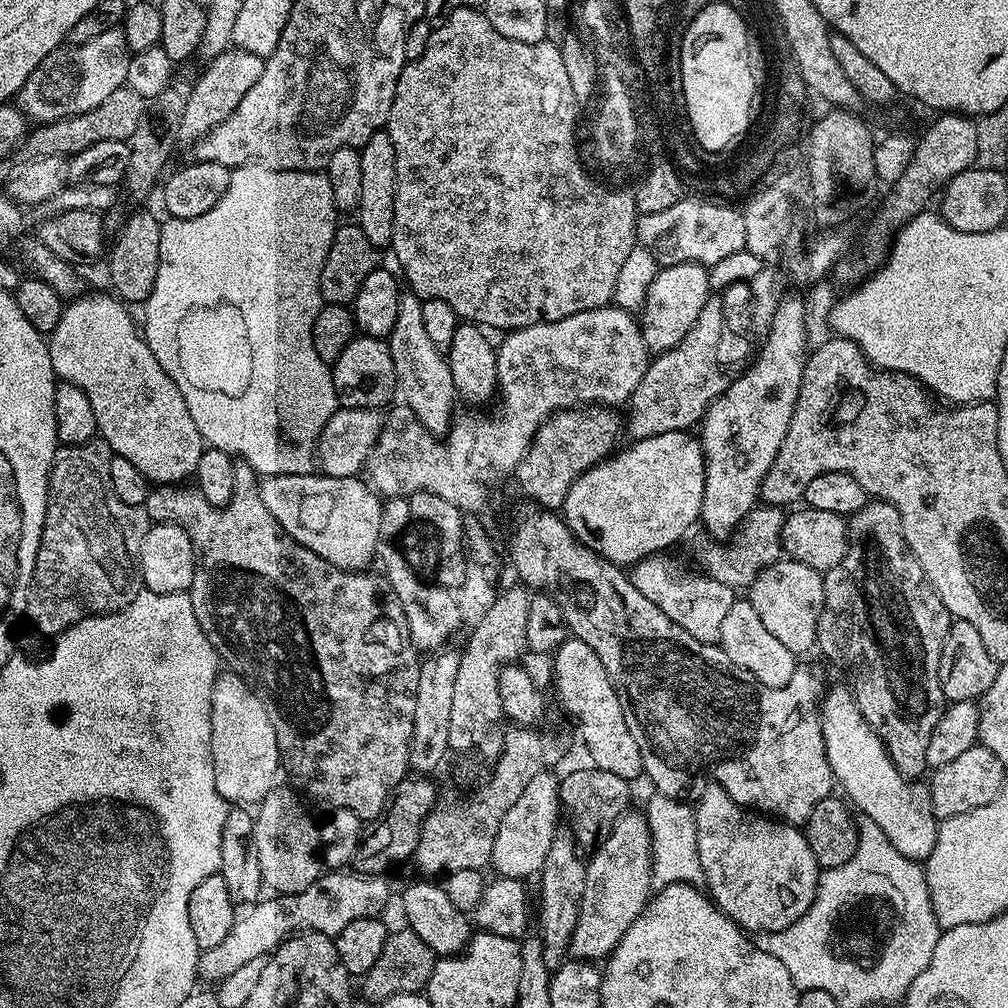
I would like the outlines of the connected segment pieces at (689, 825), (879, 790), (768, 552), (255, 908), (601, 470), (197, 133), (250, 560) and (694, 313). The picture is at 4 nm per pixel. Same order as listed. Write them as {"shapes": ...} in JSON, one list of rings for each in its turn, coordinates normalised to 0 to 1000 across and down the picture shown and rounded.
{"shapes":[[[[647,788],[641,801],[643,822],[647,832],[647,879],[654,883],[666,877],[695,876],[698,864],[692,851],[690,807],[686,797],[664,790]]],[[[840,682],[820,684],[813,703],[813,719],[826,771],[837,781],[846,803],[861,810],[883,831],[891,847],[910,855],[920,854],[927,843],[931,814],[925,803],[920,777],[897,770],[889,761],[871,728],[855,712]]],[[[769,500],[746,504],[742,513],[730,525],[724,538],[702,538],[706,540],[698,540],[691,546],[690,552],[694,555],[693,566],[727,585],[745,583],[753,567],[767,560],[769,556],[775,555],[774,535],[779,511],[779,505]]],[[[325,863],[318,867],[304,883],[299,885],[283,885],[271,888],[271,893],[265,891],[249,898],[243,907],[235,908],[232,919],[228,919],[228,927],[224,927],[221,935],[216,938],[208,938],[201,941],[198,946],[198,958],[196,968],[199,973],[211,972],[217,974],[228,969],[232,962],[239,961],[244,954],[251,953],[256,947],[266,948],[274,943],[283,933],[299,925],[314,925],[326,931],[332,931],[347,915],[364,909],[376,910],[377,904],[385,897],[385,877],[377,867],[360,867],[352,869],[349,863]]],[[[686,428],[653,431],[624,441],[620,448],[612,447],[606,454],[582,464],[564,482],[558,505],[560,519],[576,540],[616,562],[630,562],[673,539],[686,526],[687,519],[694,516],[698,489],[698,441]]],[[[233,46],[225,48],[220,54],[209,57],[205,61],[206,68],[198,76],[193,76],[190,84],[188,101],[185,101],[185,113],[181,113],[181,121],[179,122],[179,139],[183,141],[185,139],[187,139],[186,141],[193,141],[199,139],[210,127],[215,127],[237,105],[240,97],[244,97],[244,89],[248,89],[248,85],[252,85],[252,81],[256,81],[256,77],[260,77],[262,62],[263,57],[256,54],[248,54],[244,50]]],[[[235,458],[232,462],[232,490],[228,494],[226,501],[221,506],[202,506],[206,508],[183,508],[183,492],[179,486],[173,486],[172,481],[160,480],[152,483],[147,489],[145,498],[141,502],[143,507],[147,510],[148,517],[157,520],[176,520],[181,522],[181,526],[185,526],[185,530],[188,534],[188,538],[192,542],[192,550],[194,551],[194,564],[192,565],[192,577],[190,582],[187,584],[187,592],[190,595],[192,601],[192,609],[196,613],[196,621],[200,621],[200,625],[204,629],[204,633],[208,633],[208,637],[212,641],[212,645],[218,650],[219,656],[229,666],[234,667],[237,671],[244,676],[247,681],[252,685],[252,688],[256,688],[256,692],[260,696],[260,700],[264,704],[264,708],[268,708],[268,717],[272,719],[272,728],[276,732],[276,740],[278,741],[278,752],[280,755],[281,765],[286,765],[286,770],[307,790],[310,794],[314,794],[317,798],[322,798],[325,804],[332,804],[338,802],[339,804],[347,804],[351,808],[357,810],[358,814],[365,815],[378,809],[386,801],[387,791],[389,785],[400,776],[400,774],[406,769],[407,759],[405,753],[407,752],[407,736],[409,735],[409,729],[411,728],[411,692],[415,692],[415,673],[417,672],[417,660],[419,658],[418,648],[415,646],[413,639],[407,633],[407,625],[405,624],[405,618],[403,617],[403,605],[399,605],[399,597],[395,597],[395,589],[391,589],[391,585],[387,581],[384,571],[380,569],[374,569],[372,571],[369,565],[357,565],[349,566],[331,562],[323,554],[319,554],[315,550],[312,550],[312,546],[308,546],[304,542],[297,540],[294,535],[288,530],[284,530],[284,526],[280,526],[280,522],[272,514],[272,510],[268,510],[268,506],[264,506],[264,498],[260,498],[260,490],[258,489],[259,473],[253,468],[250,463],[241,458]]],[[[674,262],[656,266],[649,280],[645,280],[637,316],[634,318],[635,330],[644,350],[664,349],[669,343],[673,343],[673,339],[677,339],[677,335],[681,335],[681,331],[685,331],[704,293],[702,271],[703,267],[696,262]]]]}

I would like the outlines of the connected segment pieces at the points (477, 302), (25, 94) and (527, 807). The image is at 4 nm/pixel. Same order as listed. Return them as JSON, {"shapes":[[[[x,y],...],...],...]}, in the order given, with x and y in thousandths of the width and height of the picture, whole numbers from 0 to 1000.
{"shapes":[[[[475,7],[450,10],[438,23],[430,27],[427,42],[423,42],[423,50],[419,50],[417,57],[402,63],[395,77],[391,101],[387,105],[387,117],[383,124],[387,141],[391,141],[393,154],[391,232],[387,250],[393,253],[399,274],[401,269],[400,277],[403,282],[405,277],[404,285],[419,299],[438,296],[438,300],[446,303],[457,318],[467,319],[484,327],[511,327],[525,325],[531,321],[545,321],[558,315],[565,315],[565,312],[602,306],[608,301],[607,289],[613,280],[613,272],[617,269],[617,263],[625,253],[625,248],[632,245],[632,240],[603,238],[603,230],[591,230],[595,228],[595,222],[587,222],[585,185],[579,179],[575,179],[577,173],[573,169],[554,169],[554,165],[560,165],[554,159],[562,157],[558,155],[558,151],[563,151],[558,149],[558,145],[563,145],[558,141],[558,137],[560,131],[565,131],[563,125],[567,123],[563,119],[572,105],[566,87],[565,75],[562,71],[554,44],[547,44],[541,39],[535,40],[532,44],[510,42],[494,34],[494,30],[486,26],[482,14]]],[[[119,26],[97,34],[97,38],[89,38],[89,42],[56,48],[34,65],[34,73],[20,86],[18,106],[37,124],[93,109],[93,105],[105,101],[105,96],[113,93],[113,89],[126,84],[128,55],[123,29]]],[[[541,764],[526,772],[522,784],[518,784],[518,792],[514,792],[514,796],[502,804],[502,812],[498,812],[498,819],[494,819],[494,831],[490,831],[486,854],[487,860],[492,860],[493,870],[505,869],[523,874],[524,869],[531,870],[538,863],[542,847],[546,847],[546,835],[550,835],[554,824],[552,816],[558,813],[556,774],[548,771],[546,766]]]]}

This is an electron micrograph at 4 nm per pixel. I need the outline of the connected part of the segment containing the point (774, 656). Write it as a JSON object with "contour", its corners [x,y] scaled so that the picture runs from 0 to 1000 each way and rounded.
{"contour":[[[740,593],[727,594],[716,617],[716,629],[712,638],[724,653],[724,657],[729,659],[733,666],[746,670],[754,681],[778,683],[784,677],[784,673],[788,673],[788,665],[792,658],[791,648],[780,645],[780,641],[776,641],[776,637],[772,637],[772,633],[768,633],[768,629],[760,625],[756,613],[752,613],[748,601]]]}

